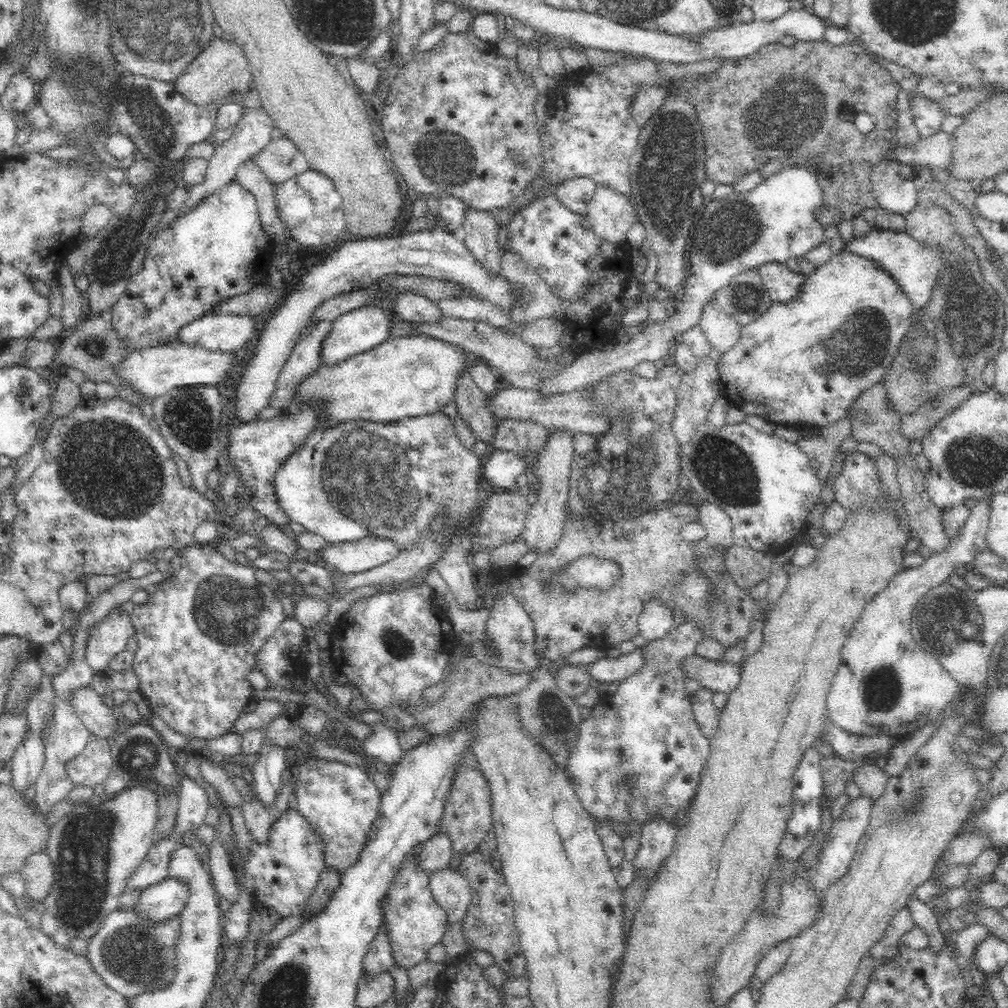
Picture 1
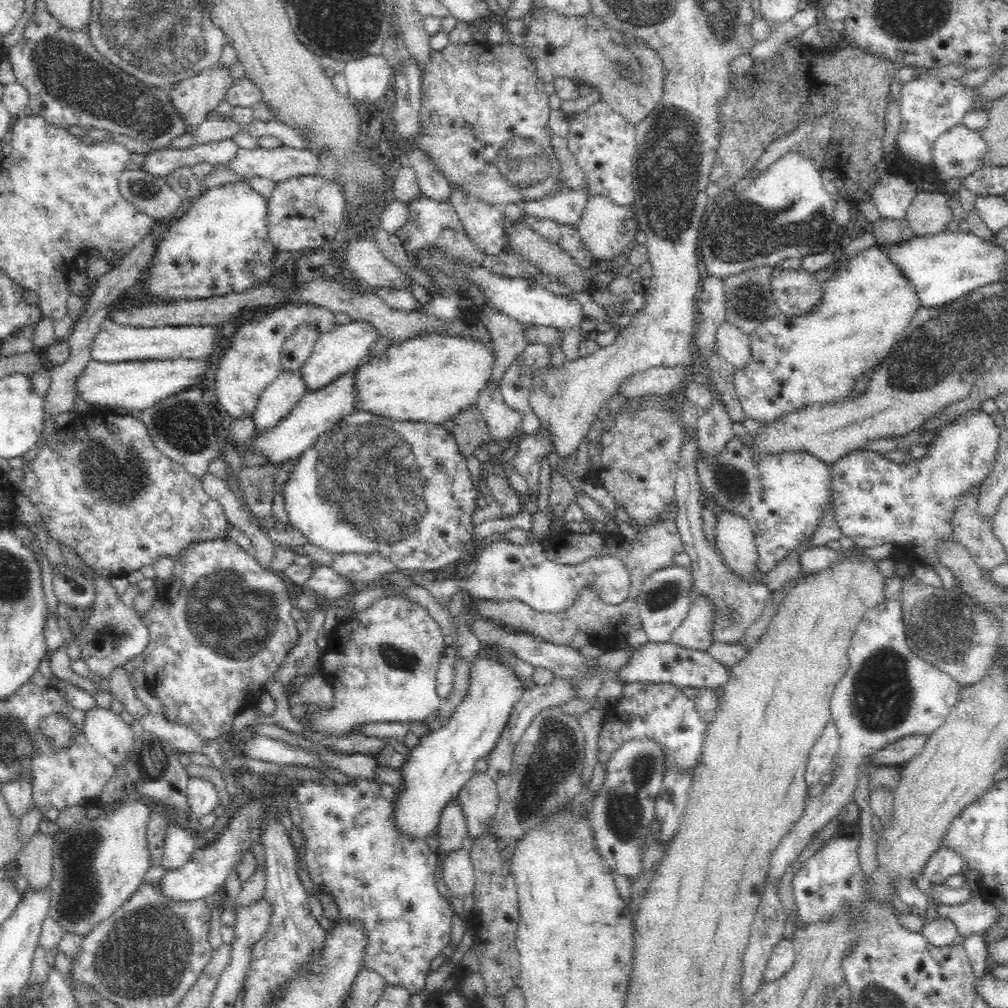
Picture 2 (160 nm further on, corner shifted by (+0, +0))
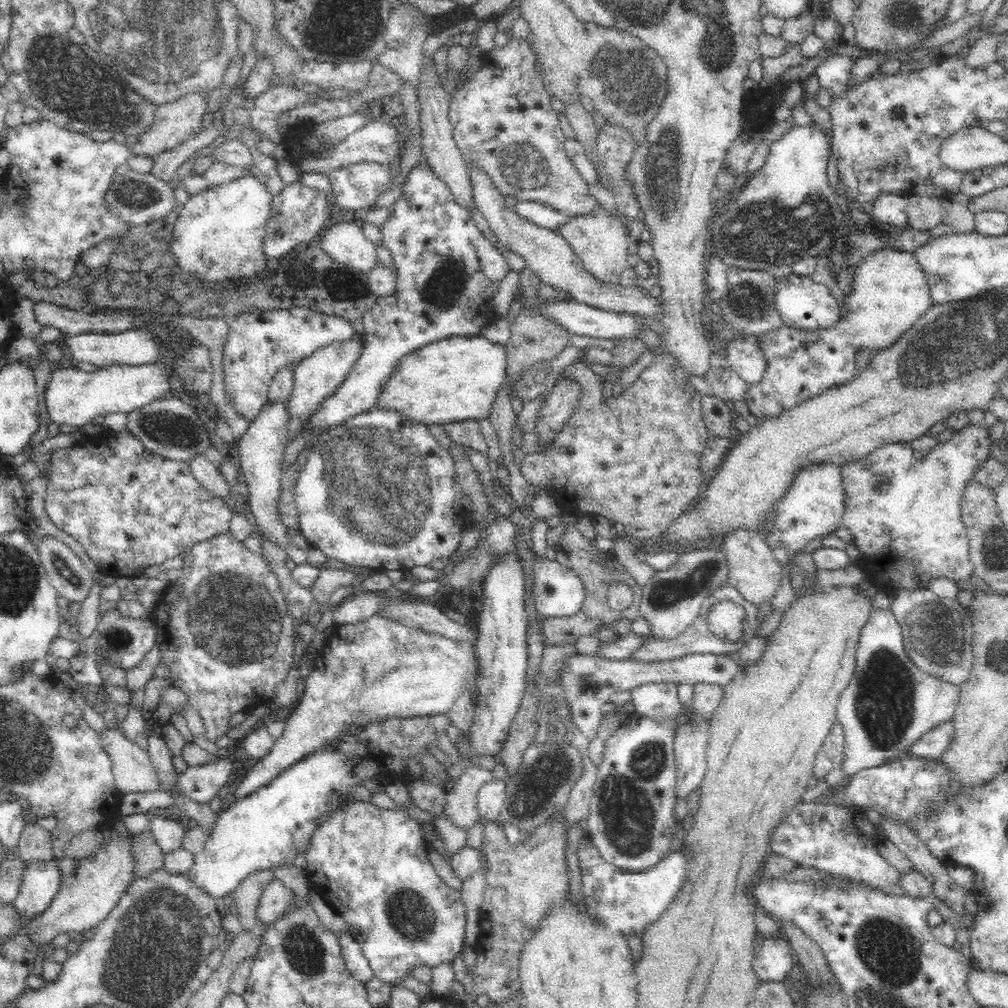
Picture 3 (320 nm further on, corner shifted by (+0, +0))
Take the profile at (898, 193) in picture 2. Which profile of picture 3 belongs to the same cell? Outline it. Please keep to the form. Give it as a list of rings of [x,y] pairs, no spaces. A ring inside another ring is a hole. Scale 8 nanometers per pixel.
[[[896,191],[879,192],[873,202],[871,210],[877,227],[885,228],[888,226],[901,227],[907,222],[907,208],[909,200],[906,194],[902,195]]]

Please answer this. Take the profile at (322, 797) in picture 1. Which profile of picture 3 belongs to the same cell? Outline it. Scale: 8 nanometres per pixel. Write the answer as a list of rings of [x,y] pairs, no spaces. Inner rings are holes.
[[[352,797],[347,801],[337,801],[330,806],[330,810],[320,813],[315,820],[315,827],[311,832],[310,844],[306,847],[306,869],[304,871],[312,888],[321,896],[328,905],[340,915],[346,922],[349,933],[359,942],[364,956],[372,967],[374,977],[386,982],[388,985],[402,984],[406,978],[412,976],[412,970],[419,966],[436,966],[441,962],[452,961],[462,952],[465,939],[466,911],[462,903],[461,892],[448,887],[428,860],[429,844],[424,840],[420,828],[420,822],[412,816],[408,816],[403,808],[382,809],[374,803],[364,800],[355,800]]]

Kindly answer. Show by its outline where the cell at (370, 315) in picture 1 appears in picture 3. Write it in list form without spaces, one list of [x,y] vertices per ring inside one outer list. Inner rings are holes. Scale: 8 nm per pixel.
[[[354,333],[350,338],[329,342],[327,345],[317,348],[312,354],[308,355],[308,358],[302,359],[297,364],[294,374],[293,392],[288,398],[291,418],[290,435],[297,436],[302,417],[316,410],[324,398],[334,394],[334,390],[337,390],[338,386],[342,384],[342,381],[346,379],[346,376],[354,367],[354,363],[360,358],[363,346],[363,335]]]

